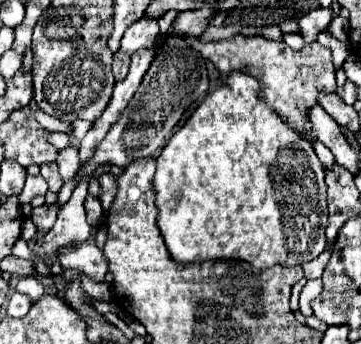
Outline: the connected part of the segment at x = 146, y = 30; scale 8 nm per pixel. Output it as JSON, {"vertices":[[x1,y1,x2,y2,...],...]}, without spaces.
{"vertices":[[140,18,134,26,129,26,124,32,124,40,120,50,126,54,134,54,140,48,152,48,156,38,158,38,160,30,158,30,158,22,152,18]]}

